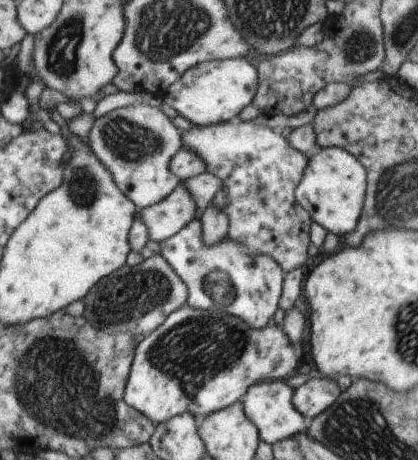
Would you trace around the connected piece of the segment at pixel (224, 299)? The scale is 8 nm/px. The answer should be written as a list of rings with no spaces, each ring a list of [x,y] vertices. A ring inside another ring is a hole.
[[[198,217],[187,227],[184,227],[179,234],[160,243],[161,255],[166,257],[168,263],[187,285],[187,305],[196,310],[217,311],[218,309],[227,312],[229,315],[242,319],[251,329],[264,330],[274,317],[280,301],[284,271],[280,265],[268,255],[257,254],[250,256],[247,251],[242,251],[243,246],[237,242],[228,240],[227,237],[213,247],[203,245],[202,224]]]

